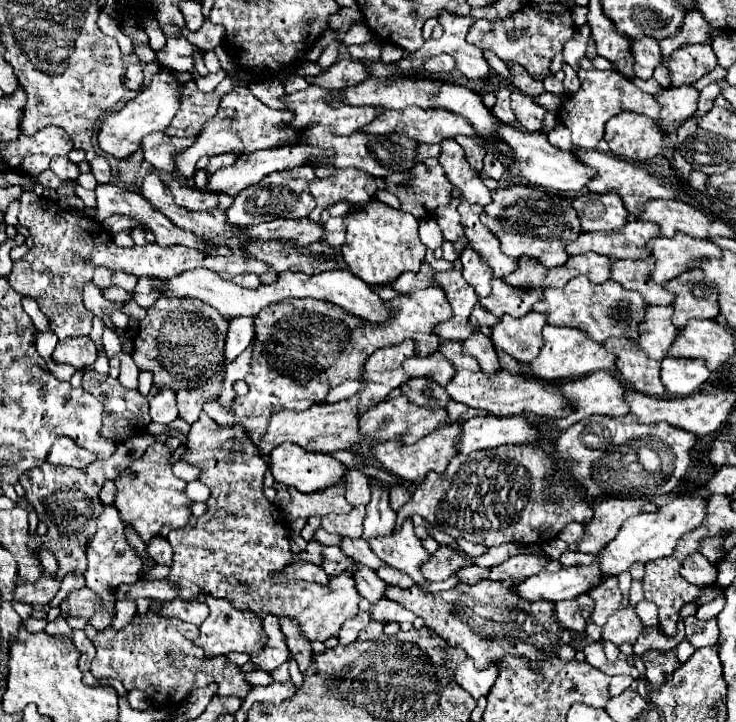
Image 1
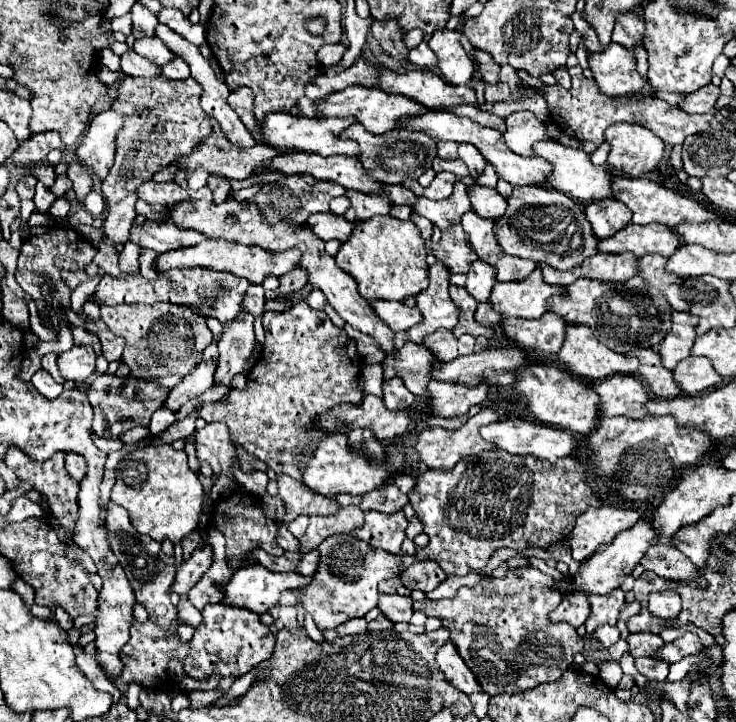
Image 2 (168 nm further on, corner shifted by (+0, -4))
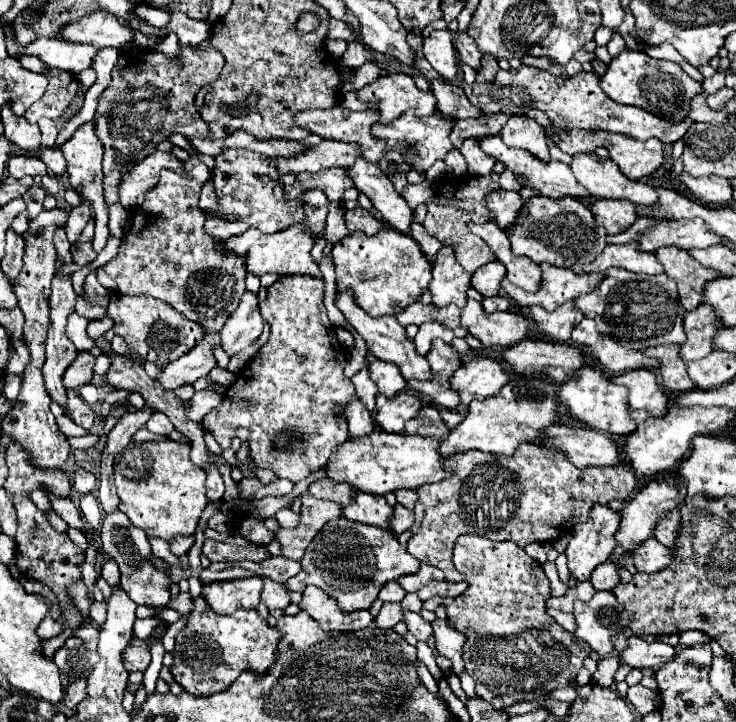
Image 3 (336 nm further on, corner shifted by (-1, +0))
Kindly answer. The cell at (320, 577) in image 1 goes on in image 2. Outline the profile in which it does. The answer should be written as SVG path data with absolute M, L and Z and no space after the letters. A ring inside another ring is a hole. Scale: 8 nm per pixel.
M247 565L235 571L225 585L225 603L263 615L275 605L281 591L301 589L309 583L311 577L299 573L273 573L261 565Z

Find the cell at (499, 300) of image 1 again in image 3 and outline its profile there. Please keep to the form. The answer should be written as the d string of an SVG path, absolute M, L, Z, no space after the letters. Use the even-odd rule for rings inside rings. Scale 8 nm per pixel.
M540 265L542 269L542 279L538 291L524 291L516 285L510 285L504 281L504 293L514 299L518 305L530 307L530 305L540 305L546 311L554 311L566 301L572 301L584 293L590 293L602 279L602 273L582 273L576 275L570 269L554 267L554 265Z

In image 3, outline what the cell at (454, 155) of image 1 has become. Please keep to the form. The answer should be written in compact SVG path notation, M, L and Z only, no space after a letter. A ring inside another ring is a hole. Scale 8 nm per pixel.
M490 191L486 195L486 209L494 215L496 225L506 229L514 223L516 215L520 213L524 201L518 197L516 191Z

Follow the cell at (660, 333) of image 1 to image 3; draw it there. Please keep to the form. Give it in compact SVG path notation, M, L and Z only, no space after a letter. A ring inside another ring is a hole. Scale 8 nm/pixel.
M702 303L694 311L688 311L684 315L684 331L686 331L686 343L680 345L680 357L684 361L696 361L706 357L714 345L714 335L720 329L720 321L712 309L712 305Z

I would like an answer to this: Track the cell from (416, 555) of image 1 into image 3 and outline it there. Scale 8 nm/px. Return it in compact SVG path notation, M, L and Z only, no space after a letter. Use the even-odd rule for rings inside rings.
M356 491L356 501L348 507L344 507L344 517L356 523L364 523L364 525L372 525L372 527L380 527L390 531L390 519L394 517L394 509L386 503L384 497L376 497L376 495L368 495L368 493L360 493Z

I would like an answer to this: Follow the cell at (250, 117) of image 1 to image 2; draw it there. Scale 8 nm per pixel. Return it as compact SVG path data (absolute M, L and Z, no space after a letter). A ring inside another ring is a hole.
M269 113L265 117L265 123L261 125L263 131L263 139L285 151L285 149L299 149L299 151L307 151L307 153L319 153L319 155L349 155L349 157L357 157L359 155L359 145L351 139L341 139L339 135L353 125L355 119L347 117L347 119L335 119L335 117L319 117L319 119L309 119L309 117L295 117L289 113Z

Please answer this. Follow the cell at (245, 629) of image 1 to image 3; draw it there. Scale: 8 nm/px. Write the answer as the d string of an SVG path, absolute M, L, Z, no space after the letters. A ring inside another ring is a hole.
M194 599L194 609L188 615L188 625L178 633L176 647L174 647L174 665L170 667L174 679L192 695L212 695L222 689L228 689L234 679L244 671L252 669L256 673L264 673L274 663L274 653L278 647L280 633L268 625L266 619L262 619L256 611L236 611L232 615L218 615L212 611L212 607L202 599Z

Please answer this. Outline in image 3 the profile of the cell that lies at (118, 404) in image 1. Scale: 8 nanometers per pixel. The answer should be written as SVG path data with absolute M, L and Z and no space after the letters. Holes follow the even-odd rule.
M206 333L206 337L200 341L200 345L196 345L196 349L162 367L154 381L158 381L164 389L176 389L178 385L194 383L196 379L208 375L210 369L216 367L216 359L212 355L214 345L220 345L220 335Z

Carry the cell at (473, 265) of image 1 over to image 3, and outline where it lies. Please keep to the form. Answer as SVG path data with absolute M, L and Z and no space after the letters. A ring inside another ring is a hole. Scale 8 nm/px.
M492 261L482 265L472 275L472 287L482 297L496 297L500 293L500 281L506 277L506 267L500 261Z

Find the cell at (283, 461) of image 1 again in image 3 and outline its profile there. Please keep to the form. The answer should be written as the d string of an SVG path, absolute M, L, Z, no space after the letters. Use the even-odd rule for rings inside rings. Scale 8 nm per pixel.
M374 429L366 437L350 437L346 443L336 447L326 465L326 477L336 483L348 483L358 491L370 495L386 495L396 489L418 489L424 483L436 483L448 473L442 469L442 457L438 453L436 437L406 435L406 433L384 433Z

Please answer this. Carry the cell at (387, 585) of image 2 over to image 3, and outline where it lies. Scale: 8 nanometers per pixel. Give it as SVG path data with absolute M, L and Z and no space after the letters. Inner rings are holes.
M388 581L388 585L384 585L382 589L380 589L380 599L382 601L390 601L390 603L400 603L402 599L404 599L404 595L406 595L406 591L400 587L400 583L398 581Z

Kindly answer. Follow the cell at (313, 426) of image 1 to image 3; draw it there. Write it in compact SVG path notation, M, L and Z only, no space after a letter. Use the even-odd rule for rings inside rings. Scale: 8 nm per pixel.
M402 391L388 399L384 395L376 397L376 421L388 433L402 433L406 421L418 415L422 401L412 391Z

